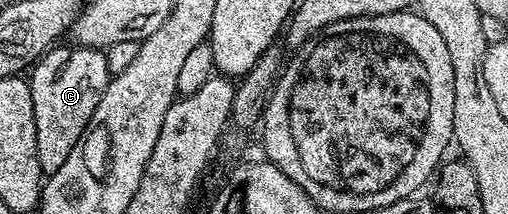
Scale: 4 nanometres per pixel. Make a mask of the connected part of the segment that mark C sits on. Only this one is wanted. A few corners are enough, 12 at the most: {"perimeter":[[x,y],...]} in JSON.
{"perimeter":[[55,45],[28,75],[47,176],[112,78],[97,47]]}

